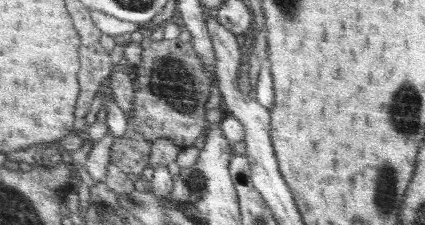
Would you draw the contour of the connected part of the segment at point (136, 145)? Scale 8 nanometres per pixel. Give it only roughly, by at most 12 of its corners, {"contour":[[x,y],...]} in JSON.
{"contour":[[143,35],[113,165],[147,171],[153,141],[203,131],[209,75],[191,42]]}

